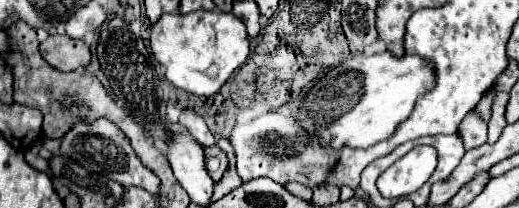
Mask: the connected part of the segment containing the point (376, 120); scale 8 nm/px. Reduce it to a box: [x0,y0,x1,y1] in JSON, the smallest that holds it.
[298,50,434,148]

